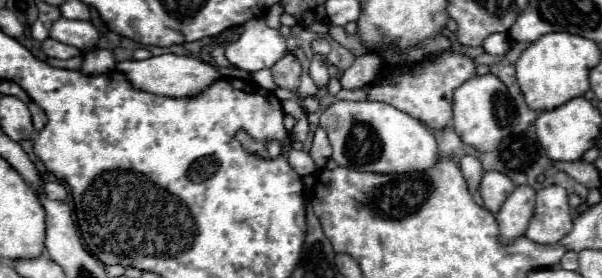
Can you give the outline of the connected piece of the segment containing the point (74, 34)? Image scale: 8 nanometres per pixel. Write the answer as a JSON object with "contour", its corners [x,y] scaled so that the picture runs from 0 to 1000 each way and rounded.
{"contour":[[[100,58],[83,101],[83,129],[103,158],[116,158],[123,173],[133,173],[136,187],[146,187],[146,180],[159,173],[166,115],[159,108],[159,94],[153,79],[113,72],[113,65]]]}

